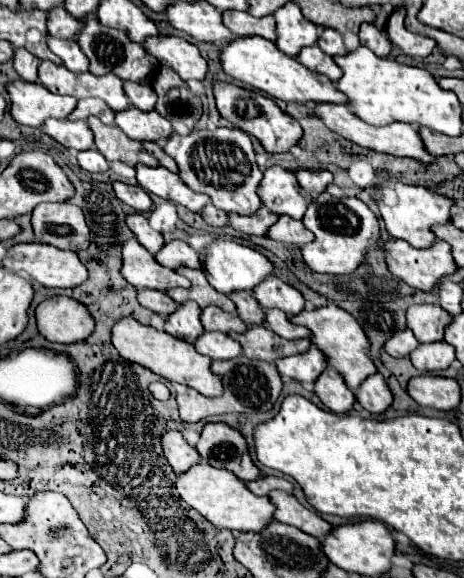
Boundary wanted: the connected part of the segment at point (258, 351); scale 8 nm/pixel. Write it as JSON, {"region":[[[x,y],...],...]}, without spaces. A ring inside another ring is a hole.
{"region":[[[260,324],[248,326],[248,330],[242,334],[230,332],[230,336],[242,344],[242,354],[252,360],[274,362],[276,358],[300,354],[310,348],[310,342],[306,338],[286,340],[286,338],[280,338],[278,334],[272,334],[272,330]]]}

